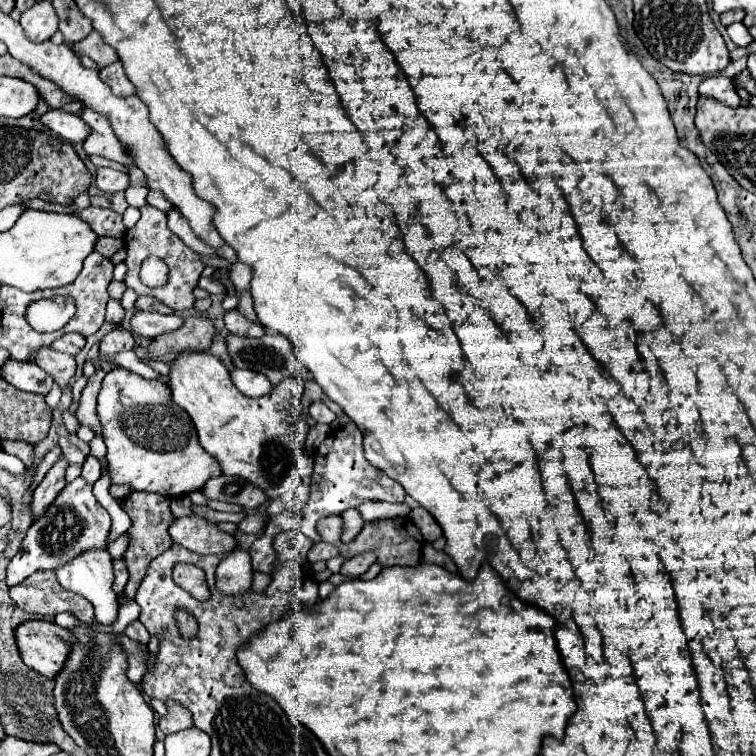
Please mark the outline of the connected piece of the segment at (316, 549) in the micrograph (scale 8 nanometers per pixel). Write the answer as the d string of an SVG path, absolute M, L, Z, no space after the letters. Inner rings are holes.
M320 541L320 543L314 543L314 545L312 545L312 549L310 549L310 553L308 553L308 561L310 561L310 563L328 561L328 559L332 559L332 557L336 557L336 555L338 555L338 549L336 549L334 545L328 545L328 543Z

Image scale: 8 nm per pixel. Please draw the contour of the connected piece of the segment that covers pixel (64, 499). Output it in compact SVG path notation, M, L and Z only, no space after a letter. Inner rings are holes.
M76 477L72 483L68 483L62 489L62 493L56 497L54 505L50 505L48 513L44 513L28 529L20 551L14 555L14 559L8 565L6 583L10 587L18 585L26 577L30 577L34 571L54 569L54 567L66 563L68 559L76 557L78 553L86 551L86 549L102 549L106 545L108 531L110 531L108 511L96 501L96 497L92 493L92 485L86 483L84 477ZM66 511L70 511L74 515L74 519L70 523L64 523L66 521L66 515L64 515Z

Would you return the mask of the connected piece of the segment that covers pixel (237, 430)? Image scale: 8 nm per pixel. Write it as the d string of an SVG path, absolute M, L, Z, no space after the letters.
M186 351L186 353L178 353L176 359L170 361L168 387L172 391L172 401L180 405L194 421L200 445L220 461L222 473L244 477L246 481L264 489L272 497L274 495L270 493L272 487L276 487L282 481L284 471L292 467L294 457L304 451L304 439L306 439L308 425L302 421L300 411L296 409L298 405L294 401L296 395L302 395L304 385L296 377L290 377L273 386L270 394L250 399L236 389L236 385L230 381L228 367L218 357L214 357L208 351Z

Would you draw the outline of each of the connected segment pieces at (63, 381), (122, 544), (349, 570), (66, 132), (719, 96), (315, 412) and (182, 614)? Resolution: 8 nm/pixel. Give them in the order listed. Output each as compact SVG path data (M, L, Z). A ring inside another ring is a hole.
M48 347L40 349L38 353L34 353L30 357L30 361L40 365L46 373L50 373L54 377L54 381L60 385L60 389L66 389L70 379L76 373L76 361L74 361L72 355L58 353L58 351L52 351Z
M120 535L114 543L110 543L110 545L108 545L108 553L110 553L112 561L122 559L122 555L124 555L126 547L128 547L128 537L126 537L126 535Z
M362 553L362 555L356 555L356 557L348 559L348 561L344 561L340 573L342 573L344 577L348 577L348 579L356 579L358 575L366 573L366 569L368 569L374 561L376 561L376 555L374 555L374 553Z
M50 109L40 117L42 125L46 125L48 129L52 129L56 135L60 135L62 139L68 139L70 143L78 143L84 141L90 133L88 125L80 119L80 115L74 113L66 113L60 109Z
M722 73L704 79L699 85L698 93L714 98L728 107L740 107L740 97L733 87L733 77L727 77Z
M314 401L314 403L310 405L310 417L312 417L316 423L326 423L326 425L330 425L330 423L336 419L336 415L334 415L322 401Z
M176 609L174 617L176 617L176 623L178 623L180 637L184 637L184 639L196 637L196 633L198 633L198 621L194 619L194 615L190 615L186 609Z

